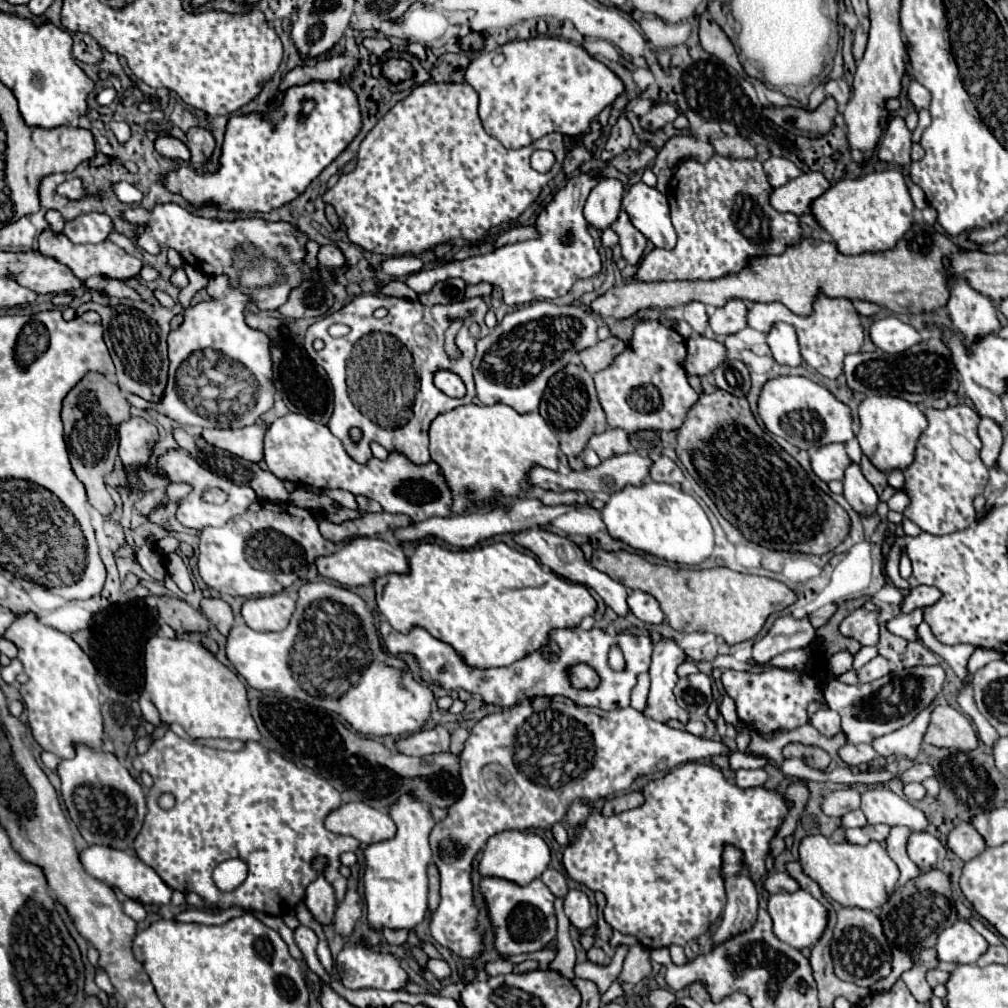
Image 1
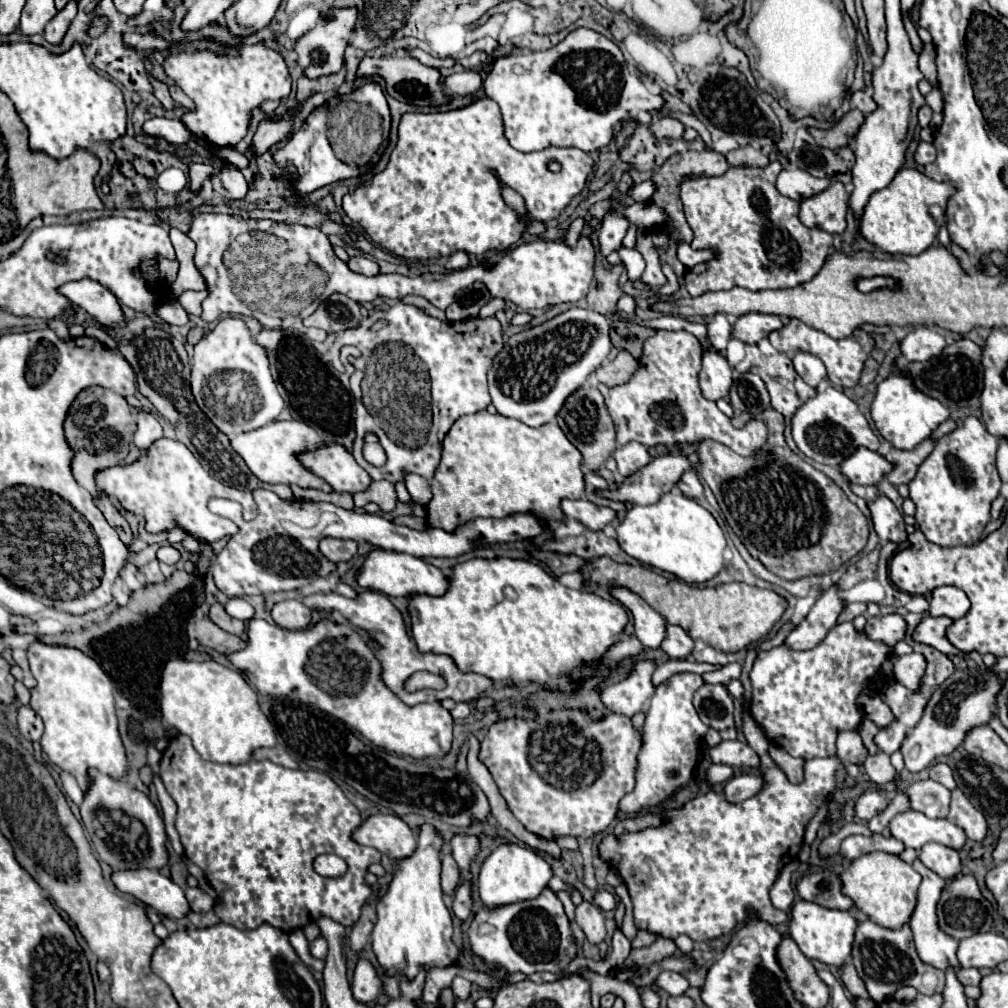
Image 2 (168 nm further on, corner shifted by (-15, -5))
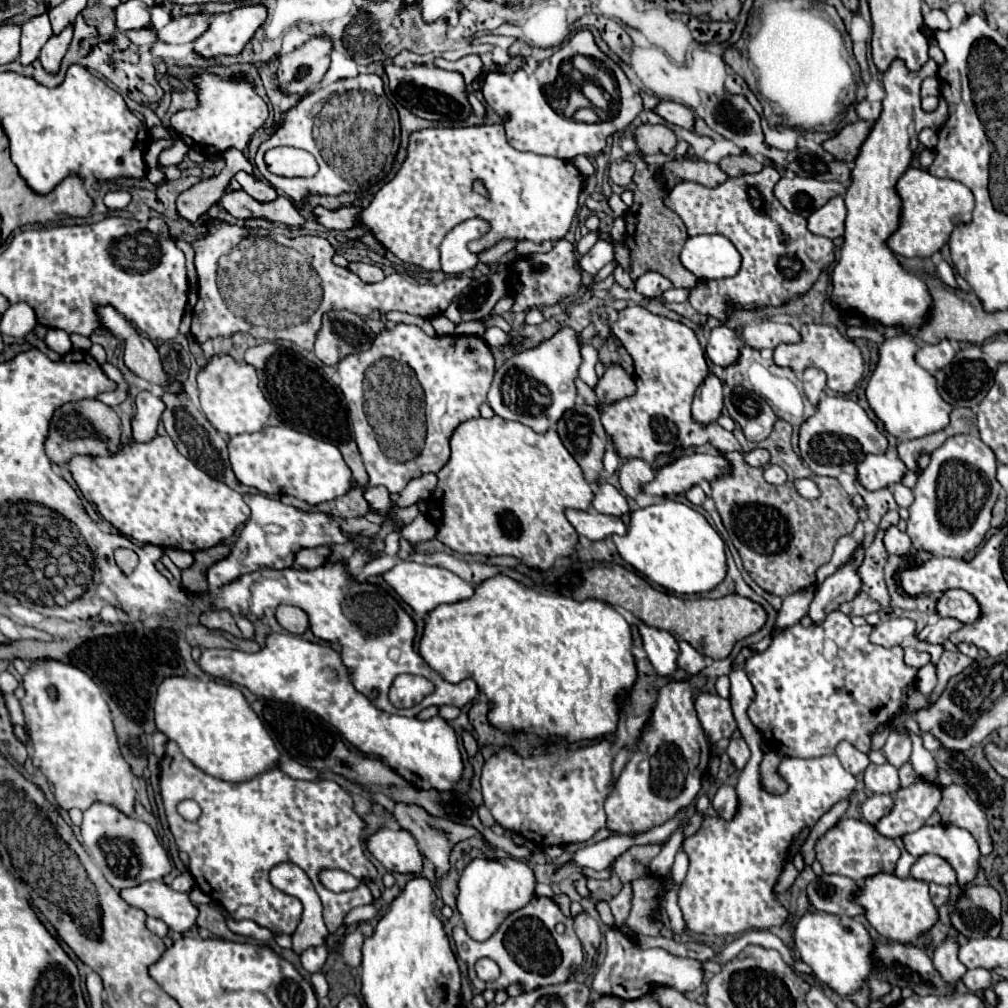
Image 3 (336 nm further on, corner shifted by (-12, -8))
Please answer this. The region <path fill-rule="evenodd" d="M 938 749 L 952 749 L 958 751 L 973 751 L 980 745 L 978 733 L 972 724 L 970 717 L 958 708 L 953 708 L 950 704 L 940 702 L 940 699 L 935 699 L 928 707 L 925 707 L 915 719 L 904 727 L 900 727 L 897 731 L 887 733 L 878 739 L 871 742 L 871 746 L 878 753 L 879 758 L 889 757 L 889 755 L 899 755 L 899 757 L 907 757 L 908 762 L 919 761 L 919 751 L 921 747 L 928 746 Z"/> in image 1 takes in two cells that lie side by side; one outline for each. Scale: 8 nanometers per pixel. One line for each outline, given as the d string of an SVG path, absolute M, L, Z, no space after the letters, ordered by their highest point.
M935 699L928 707L920 711L911 723L874 739L870 745L878 753L879 758L899 755L899 757L907 757L909 763L919 761L920 757L917 755L921 747L924 748L924 737L930 724L931 714L938 703L940 699Z
M943 702L935 706L924 737L930 748L973 751L980 745L978 733L970 717Z

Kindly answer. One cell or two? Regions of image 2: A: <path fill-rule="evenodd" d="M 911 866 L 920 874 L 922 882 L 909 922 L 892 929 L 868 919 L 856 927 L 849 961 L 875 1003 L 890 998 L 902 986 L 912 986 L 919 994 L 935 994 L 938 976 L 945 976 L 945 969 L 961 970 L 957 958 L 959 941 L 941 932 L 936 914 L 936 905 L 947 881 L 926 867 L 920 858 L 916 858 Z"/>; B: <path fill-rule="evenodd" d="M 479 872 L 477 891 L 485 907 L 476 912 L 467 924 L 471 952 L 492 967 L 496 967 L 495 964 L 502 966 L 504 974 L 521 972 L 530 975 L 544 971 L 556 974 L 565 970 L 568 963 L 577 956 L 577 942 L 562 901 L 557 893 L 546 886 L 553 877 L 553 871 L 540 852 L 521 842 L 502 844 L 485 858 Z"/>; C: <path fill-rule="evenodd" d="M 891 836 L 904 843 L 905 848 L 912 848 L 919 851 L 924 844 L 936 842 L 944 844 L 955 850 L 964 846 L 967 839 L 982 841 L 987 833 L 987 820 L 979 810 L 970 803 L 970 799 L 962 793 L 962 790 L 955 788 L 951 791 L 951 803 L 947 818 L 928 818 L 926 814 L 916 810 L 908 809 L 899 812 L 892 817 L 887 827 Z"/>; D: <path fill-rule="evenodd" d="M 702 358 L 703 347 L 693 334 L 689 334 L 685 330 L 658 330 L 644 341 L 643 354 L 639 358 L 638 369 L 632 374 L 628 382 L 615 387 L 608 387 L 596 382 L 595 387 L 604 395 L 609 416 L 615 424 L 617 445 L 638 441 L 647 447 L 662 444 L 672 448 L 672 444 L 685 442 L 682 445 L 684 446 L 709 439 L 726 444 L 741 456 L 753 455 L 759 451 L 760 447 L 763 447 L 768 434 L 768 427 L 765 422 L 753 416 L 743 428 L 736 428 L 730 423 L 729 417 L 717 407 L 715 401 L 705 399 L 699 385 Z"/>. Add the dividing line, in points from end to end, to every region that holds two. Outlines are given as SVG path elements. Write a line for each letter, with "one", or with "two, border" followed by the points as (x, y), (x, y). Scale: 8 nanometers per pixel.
A: two, border (907, 922), (912, 933), (917, 955), (925, 963), (931, 964), (944, 972)
B: two, border (547, 887), (535, 897), (529, 899), (494, 907), (485, 907)
C: two, border (946, 819), (955, 823), (967, 838)
D: one

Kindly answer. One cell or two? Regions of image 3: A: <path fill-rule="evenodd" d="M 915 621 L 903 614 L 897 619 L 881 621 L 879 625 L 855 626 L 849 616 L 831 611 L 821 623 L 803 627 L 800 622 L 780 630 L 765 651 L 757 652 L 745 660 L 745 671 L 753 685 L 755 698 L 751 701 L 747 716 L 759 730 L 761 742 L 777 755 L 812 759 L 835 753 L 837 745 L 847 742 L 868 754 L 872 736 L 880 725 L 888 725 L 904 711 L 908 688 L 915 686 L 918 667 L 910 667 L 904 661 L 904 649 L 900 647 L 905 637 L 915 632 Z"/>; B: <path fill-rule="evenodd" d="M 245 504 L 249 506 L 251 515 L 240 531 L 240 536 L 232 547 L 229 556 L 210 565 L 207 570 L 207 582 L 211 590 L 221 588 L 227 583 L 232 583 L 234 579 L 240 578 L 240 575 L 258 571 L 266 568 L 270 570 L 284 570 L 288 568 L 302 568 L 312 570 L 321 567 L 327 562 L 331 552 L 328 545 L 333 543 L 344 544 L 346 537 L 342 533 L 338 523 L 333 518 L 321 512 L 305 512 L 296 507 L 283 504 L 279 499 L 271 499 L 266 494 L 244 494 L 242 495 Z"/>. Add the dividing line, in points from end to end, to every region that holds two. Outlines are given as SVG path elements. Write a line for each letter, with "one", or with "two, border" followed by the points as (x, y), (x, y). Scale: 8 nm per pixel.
A: two, border (874, 627), (869, 636), (873, 643), (885, 647), (898, 645)
B: two, border (327, 546), (319, 545), (301, 548), (295, 554), (293, 561), (295, 566)

